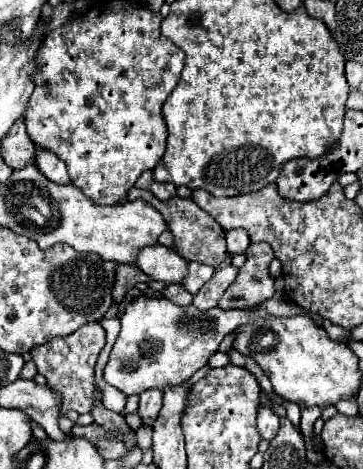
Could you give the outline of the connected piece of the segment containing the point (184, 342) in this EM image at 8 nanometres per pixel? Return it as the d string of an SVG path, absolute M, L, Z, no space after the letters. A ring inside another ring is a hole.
M278 290L270 300L248 310L220 310L210 308L206 312L196 306L176 306L166 298L138 296L128 306L122 320L122 330L110 352L110 360L104 368L104 378L110 386L118 388L126 396L140 396L150 388L166 388L186 382L196 370L208 364L210 356L218 352L218 344L234 332L240 324L252 322L258 316L294 316L304 310L286 300L284 292ZM182 316L198 316L198 332L194 320L184 320Z

